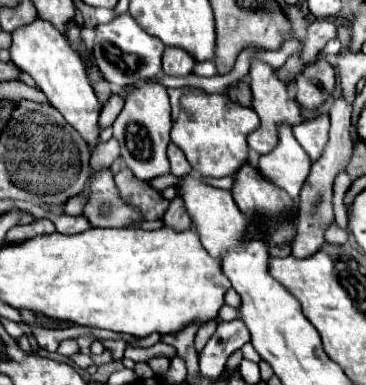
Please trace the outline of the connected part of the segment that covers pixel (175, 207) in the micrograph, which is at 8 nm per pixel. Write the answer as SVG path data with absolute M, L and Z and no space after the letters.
M179 198L171 200L169 210L163 216L163 228L173 228L177 232L185 232L191 228L191 220L187 218L187 212L183 210L183 202L179 202Z

